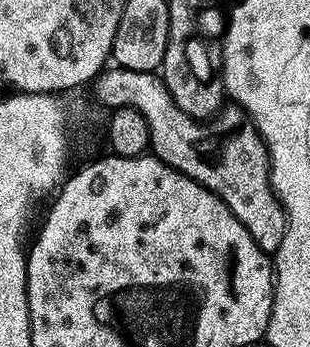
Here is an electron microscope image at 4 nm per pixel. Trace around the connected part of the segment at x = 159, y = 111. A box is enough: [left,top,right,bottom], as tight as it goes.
[95,65,286,252]

